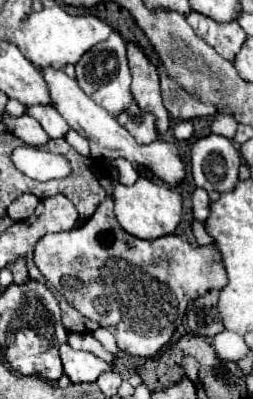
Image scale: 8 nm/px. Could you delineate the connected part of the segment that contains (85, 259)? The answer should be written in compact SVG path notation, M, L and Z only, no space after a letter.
M111 196L99 204L95 214L81 228L45 234L35 244L33 262L45 280L57 292L61 292L61 296L65 296L71 306L75 306L83 316L95 320L115 336L119 350L141 358L153 358L173 338L177 326L185 316L187 302L199 298L211 288L223 290L227 286L223 258L215 246L191 246L187 240L175 234L157 240L135 238L127 234L119 222L115 222Z

